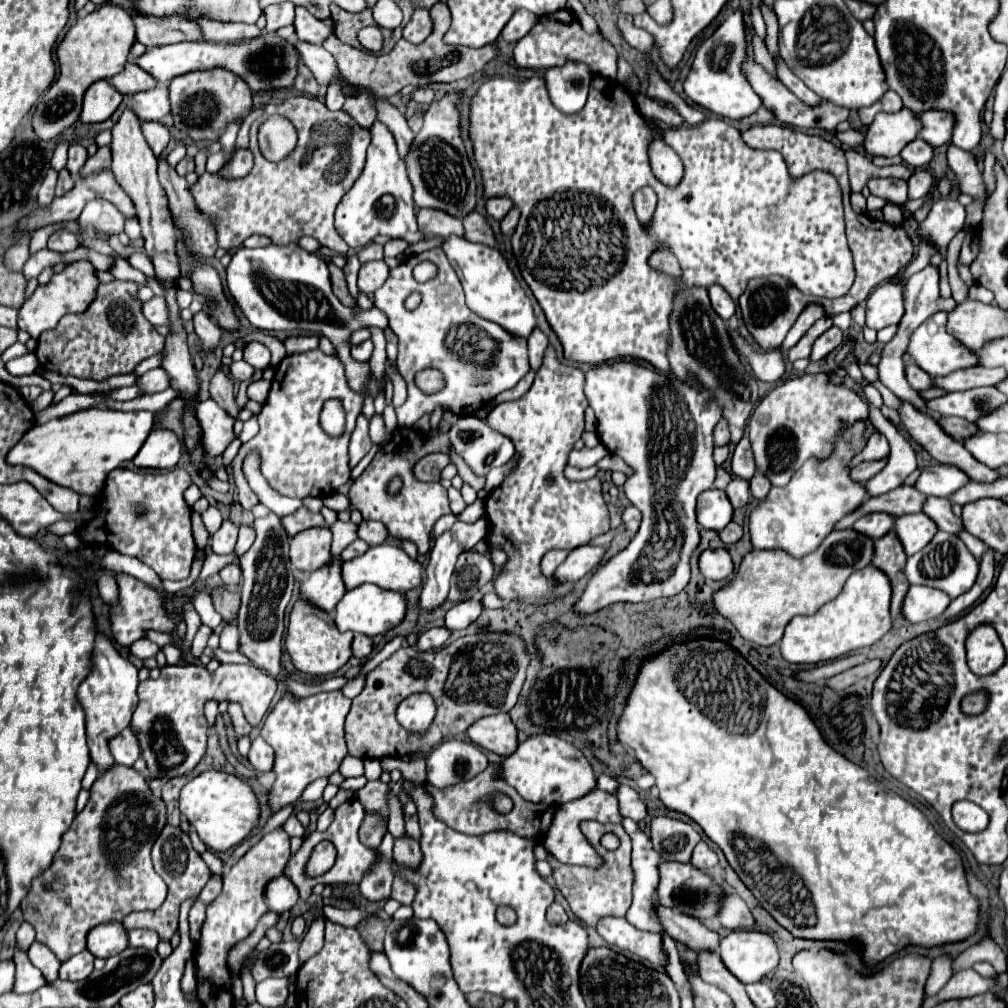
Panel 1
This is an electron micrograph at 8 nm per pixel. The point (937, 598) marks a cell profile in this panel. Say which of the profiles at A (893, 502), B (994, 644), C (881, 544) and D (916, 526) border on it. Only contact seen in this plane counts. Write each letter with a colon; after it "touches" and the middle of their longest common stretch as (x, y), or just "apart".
A: apart
B: apart
C: touches (902, 602)
D: apart

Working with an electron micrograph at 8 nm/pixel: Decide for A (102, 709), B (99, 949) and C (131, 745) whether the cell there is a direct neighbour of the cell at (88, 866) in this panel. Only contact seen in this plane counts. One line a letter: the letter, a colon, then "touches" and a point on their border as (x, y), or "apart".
A: touches (107, 769)
B: touches (95, 927)
C: touches (123, 765)

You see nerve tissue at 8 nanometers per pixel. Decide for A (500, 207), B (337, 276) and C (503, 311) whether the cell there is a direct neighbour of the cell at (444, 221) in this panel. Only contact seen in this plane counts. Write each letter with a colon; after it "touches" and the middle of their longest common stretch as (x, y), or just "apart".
A: apart
B: apart
C: touches (455, 235)

